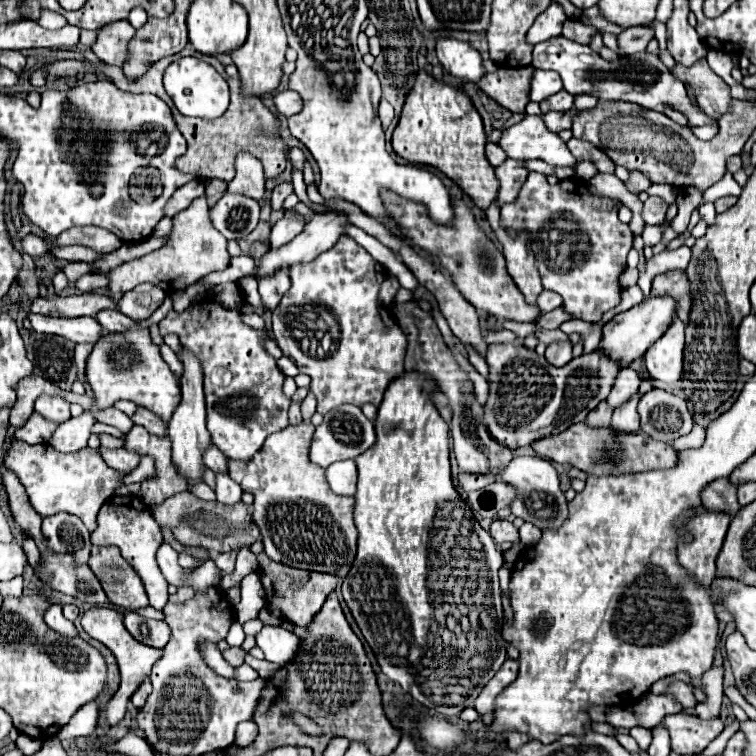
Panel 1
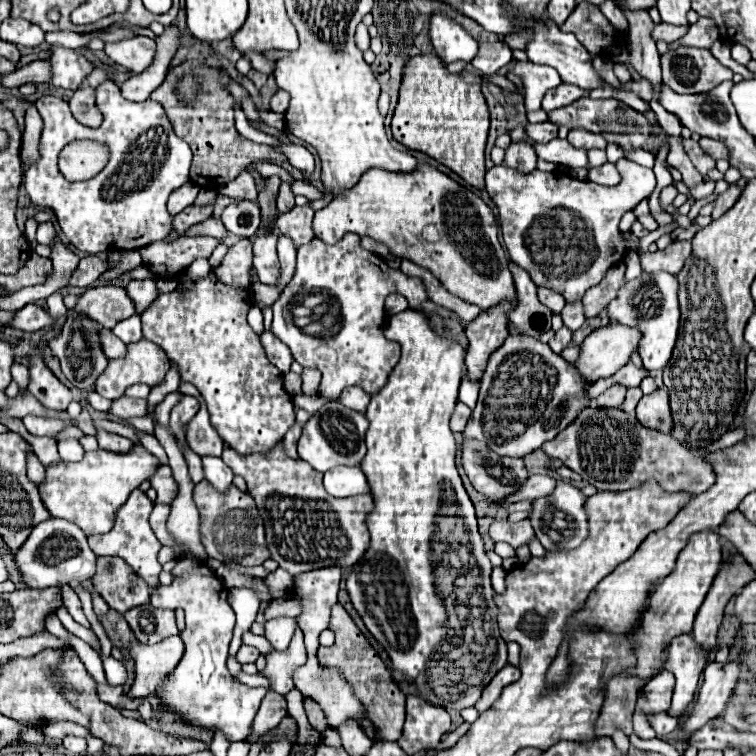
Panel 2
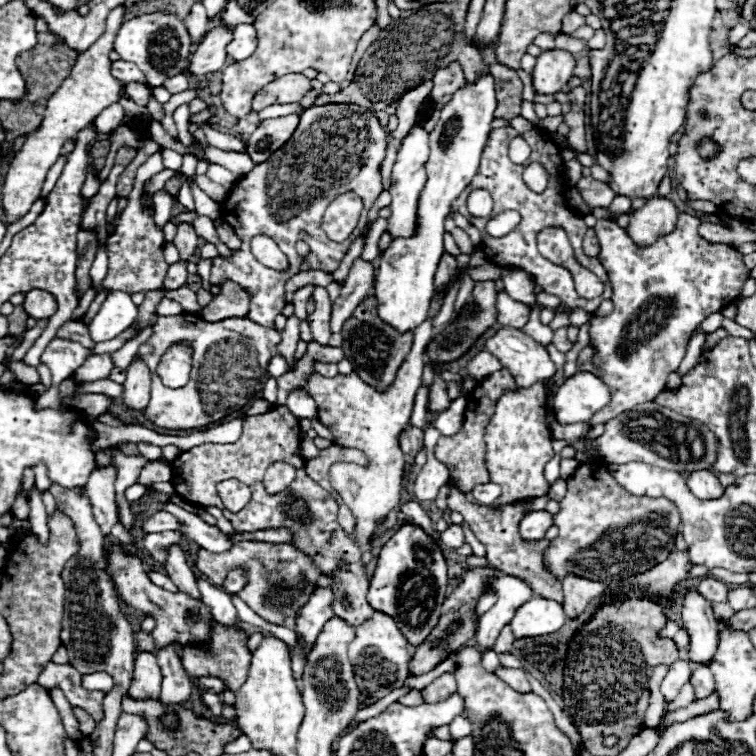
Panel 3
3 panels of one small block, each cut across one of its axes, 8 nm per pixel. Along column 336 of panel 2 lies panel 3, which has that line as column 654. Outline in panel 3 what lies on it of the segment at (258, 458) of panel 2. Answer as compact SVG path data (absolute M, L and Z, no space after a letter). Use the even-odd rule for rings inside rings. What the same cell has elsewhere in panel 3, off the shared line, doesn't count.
M602 460L582 464L576 474L568 480L568 490L560 502L560 510L554 516L554 524L560 528L558 538L550 542L544 552L544 564L556 580L564 580L568 574L588 578L588 580L626 580L638 576L652 566L660 564L674 550L674 538L680 528L680 514L672 502L666 498L648 498L634 496L616 486L616 480L608 474L608 468L602 466Z

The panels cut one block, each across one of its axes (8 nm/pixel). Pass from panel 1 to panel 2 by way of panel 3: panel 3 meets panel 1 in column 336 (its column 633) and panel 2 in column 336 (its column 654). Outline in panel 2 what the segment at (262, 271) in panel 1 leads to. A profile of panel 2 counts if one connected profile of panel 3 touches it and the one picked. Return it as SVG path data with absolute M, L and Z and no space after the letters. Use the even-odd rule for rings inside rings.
M418 164L410 174L366 170L352 190L344 190L314 214L312 228L314 236L326 244L334 244L350 232L370 236L388 246L394 256L430 270L450 294L480 306L480 310L496 306L502 298L516 298L508 258L498 242L498 226L490 206L430 164Z

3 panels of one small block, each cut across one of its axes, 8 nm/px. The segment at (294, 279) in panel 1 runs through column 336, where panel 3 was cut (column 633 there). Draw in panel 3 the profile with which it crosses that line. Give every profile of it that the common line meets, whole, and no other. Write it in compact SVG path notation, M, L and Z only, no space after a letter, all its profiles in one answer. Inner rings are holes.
M680 214L678 226L672 234L658 238L658 242L648 248L636 248L632 238L628 238L626 230L622 230L616 222L596 222L594 230L600 242L598 258L604 270L608 272L614 290L614 312L610 316L590 320L590 344L594 348L592 364L596 366L600 378L604 378L606 386L612 392L612 400L608 402L608 406L604 406L604 410L598 410L598 414L590 418L592 424L604 424L606 420L616 418L624 410L630 410L632 406L654 400L664 388L668 374L678 370L686 354L692 330L710 314L724 310L740 294L744 282L750 278L750 270L744 264L744 256L732 246L712 244L704 240L698 234L700 224L702 222L696 216Z

